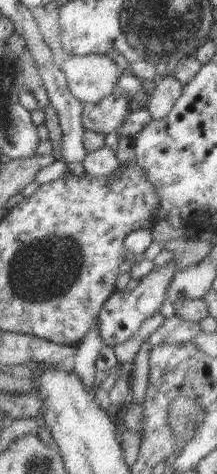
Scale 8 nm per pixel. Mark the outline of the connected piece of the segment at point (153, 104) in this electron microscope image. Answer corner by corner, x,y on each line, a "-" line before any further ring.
170,75
161,77
156,89
152,91
152,97
147,101
147,108
152,120
166,118
182,95
182,91
183,84
178,82
176,78

